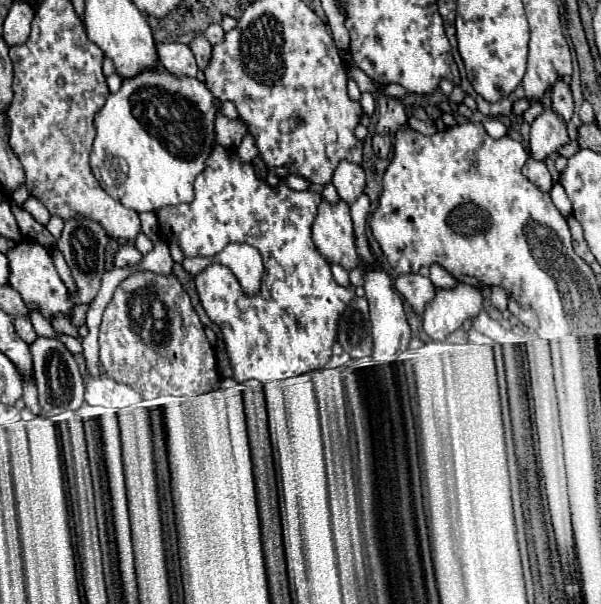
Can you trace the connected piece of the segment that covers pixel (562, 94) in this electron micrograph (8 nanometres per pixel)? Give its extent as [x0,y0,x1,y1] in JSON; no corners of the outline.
[553,80,573,122]

